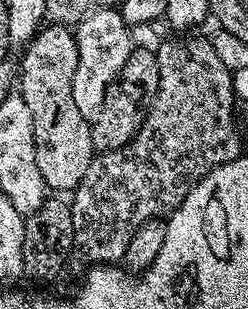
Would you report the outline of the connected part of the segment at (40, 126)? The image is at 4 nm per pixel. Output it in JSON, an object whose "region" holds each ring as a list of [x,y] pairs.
{"region":[[[65,24],[42,25],[34,38],[25,46],[20,57],[22,58],[19,93],[21,99],[31,108],[35,128],[35,162],[50,191],[73,192],[87,174],[87,168],[90,168],[95,155],[91,123],[83,120],[79,107],[75,105],[73,77],[77,71],[77,39],[74,31]]]}

